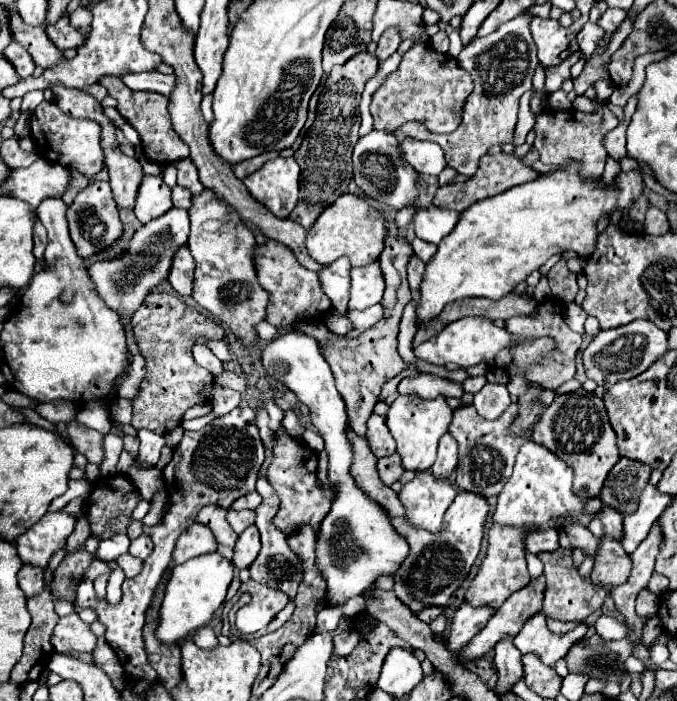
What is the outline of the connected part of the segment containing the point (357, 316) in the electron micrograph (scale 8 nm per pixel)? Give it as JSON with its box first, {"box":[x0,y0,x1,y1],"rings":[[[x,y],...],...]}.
{"box":[346,304,384,338],"rings":[[[376,304],[376,306],[370,306],[366,310],[350,310],[348,318],[352,322],[352,330],[346,336],[356,338],[362,332],[366,332],[368,328],[372,328],[372,324],[376,324],[380,318],[384,318],[384,306]]]}

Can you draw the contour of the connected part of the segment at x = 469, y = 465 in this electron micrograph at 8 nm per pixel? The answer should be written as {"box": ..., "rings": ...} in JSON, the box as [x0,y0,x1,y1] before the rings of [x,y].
{"box":[448,404,532,496],"rings":[[[510,404],[508,410],[496,420],[484,420],[478,416],[474,406],[462,406],[454,412],[454,420],[448,432],[458,440],[458,468],[456,468],[456,486],[470,492],[480,492],[482,496],[498,496],[508,478],[512,476],[512,466],[518,450],[530,440],[532,430],[516,434],[512,424],[518,418],[518,404]]]}

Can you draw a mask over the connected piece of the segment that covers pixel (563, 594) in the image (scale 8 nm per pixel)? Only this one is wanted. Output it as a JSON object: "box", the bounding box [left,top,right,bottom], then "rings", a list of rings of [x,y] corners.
{"box":[538,548,608,622],"rings":[[[560,548],[556,552],[544,552],[538,558],[544,562],[544,576],[546,576],[546,592],[544,592],[546,616],[560,620],[560,622],[582,622],[594,610],[600,609],[600,606],[604,604],[608,592],[592,586],[588,578],[580,578],[576,566],[572,564],[572,552],[570,550]]]}

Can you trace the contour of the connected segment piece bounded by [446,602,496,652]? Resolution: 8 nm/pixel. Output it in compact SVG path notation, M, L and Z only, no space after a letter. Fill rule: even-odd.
M464 602L452 616L450 634L446 636L446 648L452 648L452 652L464 648L484 628L484 624L494 616L494 612L496 610L492 610L492 606L474 608L472 604Z

